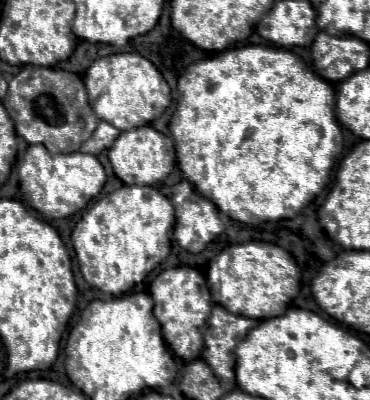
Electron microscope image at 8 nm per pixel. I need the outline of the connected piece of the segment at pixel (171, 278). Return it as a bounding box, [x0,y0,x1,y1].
[149,266,212,362]

